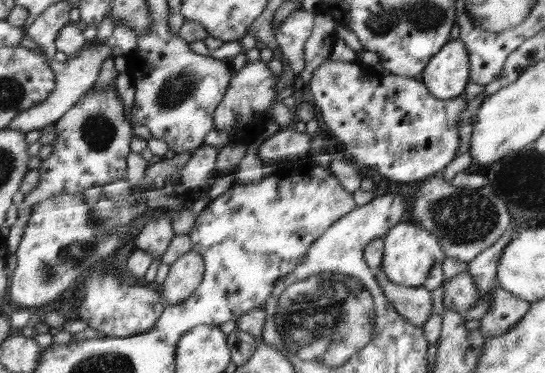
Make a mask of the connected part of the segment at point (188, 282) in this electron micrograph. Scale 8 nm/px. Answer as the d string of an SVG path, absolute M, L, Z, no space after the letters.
M191 250L187 252L187 254L183 254L183 256L177 258L177 260L169 265L170 269L167 279L163 282L159 293L168 304L175 305L183 303L197 292L198 288L204 281L204 257L201 256L199 252Z

